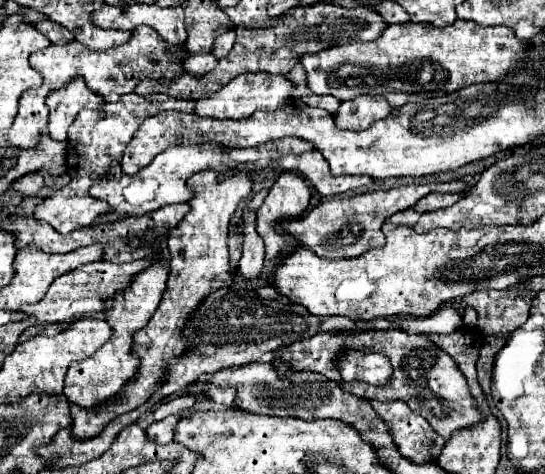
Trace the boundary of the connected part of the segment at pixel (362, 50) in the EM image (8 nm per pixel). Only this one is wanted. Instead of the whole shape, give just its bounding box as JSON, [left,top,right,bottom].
[301,19,527,107]

